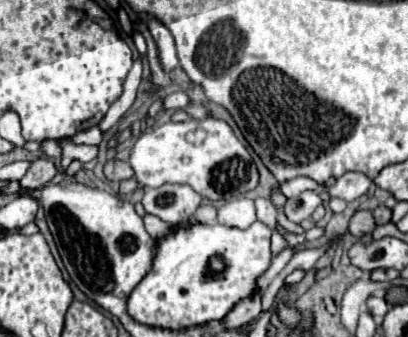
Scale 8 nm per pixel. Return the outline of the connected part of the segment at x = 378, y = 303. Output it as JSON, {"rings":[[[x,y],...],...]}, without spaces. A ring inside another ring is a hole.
{"rings":[[[370,298],[370,300],[366,302],[366,306],[368,306],[368,312],[370,312],[376,320],[382,320],[384,314],[386,314],[386,310],[388,310],[388,304],[386,304],[384,298]]]}

